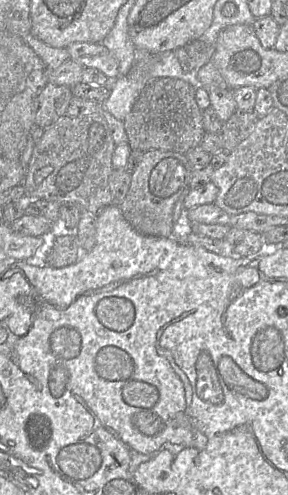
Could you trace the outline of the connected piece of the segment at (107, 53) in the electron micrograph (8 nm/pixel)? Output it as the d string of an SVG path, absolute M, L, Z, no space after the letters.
M76 42L66 48L70 59L83 67L102 71L108 78L119 77L119 63L116 56L101 43Z

